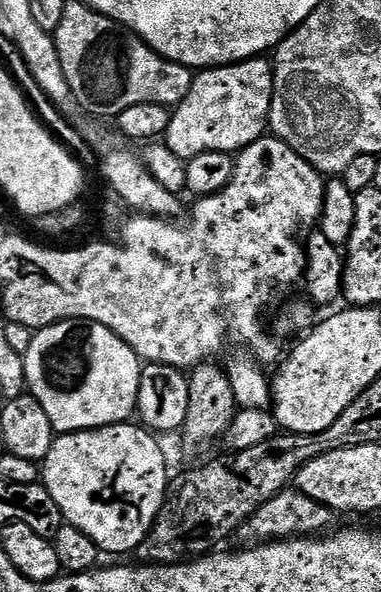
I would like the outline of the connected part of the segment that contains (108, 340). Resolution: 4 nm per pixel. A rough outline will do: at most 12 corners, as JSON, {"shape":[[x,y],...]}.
{"shape":[[92,320],[38,329],[23,356],[56,433],[136,415],[143,364]]}

